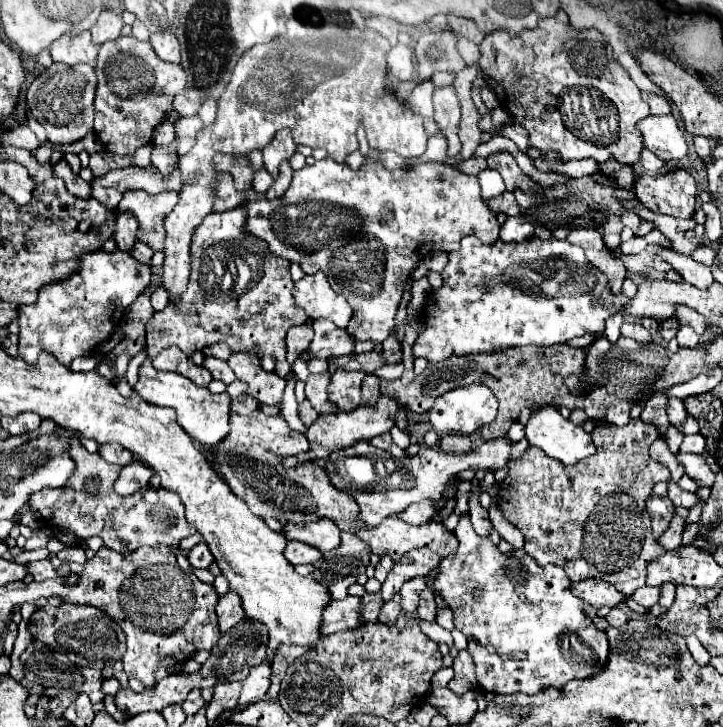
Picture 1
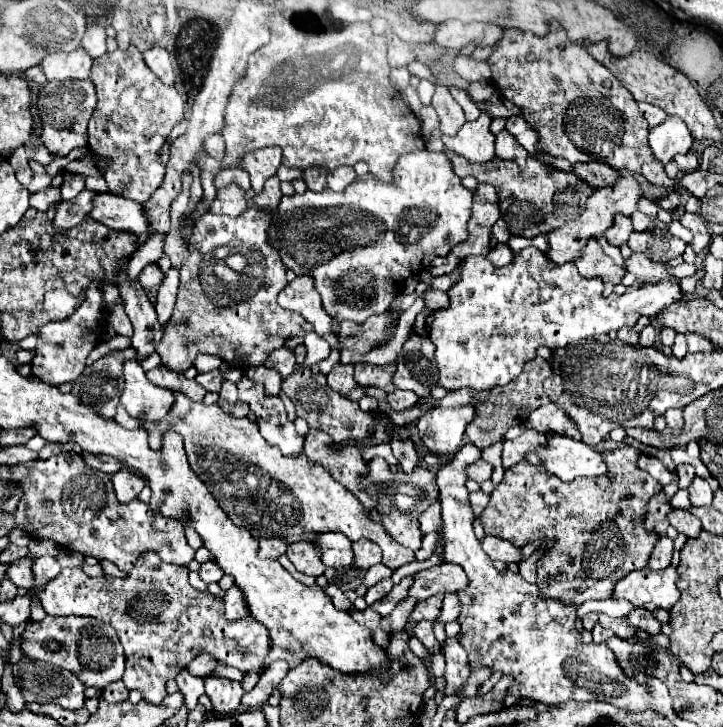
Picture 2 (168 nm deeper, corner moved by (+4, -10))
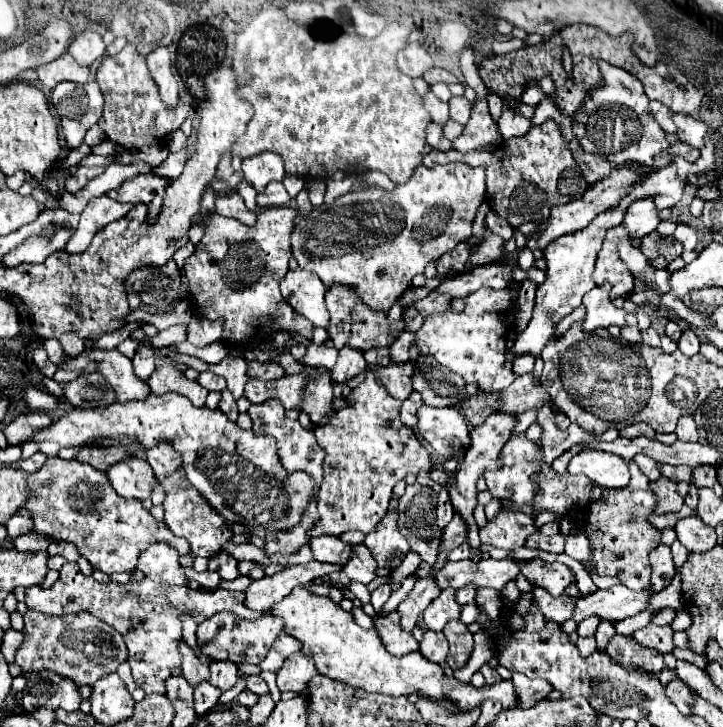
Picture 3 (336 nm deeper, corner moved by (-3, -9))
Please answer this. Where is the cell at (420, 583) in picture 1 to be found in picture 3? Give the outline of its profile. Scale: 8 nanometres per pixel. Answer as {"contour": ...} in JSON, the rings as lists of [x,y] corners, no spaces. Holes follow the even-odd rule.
{"contour":[[[444,589],[424,611],[424,623],[430,631],[442,631],[452,619],[460,619],[460,605],[454,589]]]}

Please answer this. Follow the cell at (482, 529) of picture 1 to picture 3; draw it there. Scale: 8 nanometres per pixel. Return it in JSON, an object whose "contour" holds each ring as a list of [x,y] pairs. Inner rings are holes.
{"contour":[[[534,559],[534,565],[526,565],[522,575],[530,585],[546,589],[552,597],[560,597],[570,583],[576,583],[576,577],[568,565],[546,563],[542,559]]]}

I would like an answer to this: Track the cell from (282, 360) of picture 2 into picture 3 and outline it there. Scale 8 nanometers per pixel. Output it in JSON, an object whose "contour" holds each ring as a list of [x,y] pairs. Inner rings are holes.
{"contour":[[[250,361],[246,375],[248,375],[248,379],[272,381],[272,379],[282,377],[284,375],[284,369],[278,363],[256,363],[256,361]]]}

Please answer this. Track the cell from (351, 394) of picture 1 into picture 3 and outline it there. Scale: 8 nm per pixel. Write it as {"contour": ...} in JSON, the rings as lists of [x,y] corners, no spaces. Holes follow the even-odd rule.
{"contour":[[[342,347],[338,353],[340,353],[338,361],[332,369],[332,379],[336,383],[344,383],[346,379],[352,379],[366,369],[366,359],[362,351],[352,349],[352,347]]]}

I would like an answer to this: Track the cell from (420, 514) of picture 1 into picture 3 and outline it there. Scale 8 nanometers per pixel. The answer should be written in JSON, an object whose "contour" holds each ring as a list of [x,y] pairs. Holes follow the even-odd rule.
{"contour":[[[442,487],[442,491],[438,493],[438,507],[436,507],[436,513],[438,513],[438,525],[440,525],[440,527],[446,527],[446,525],[452,521],[454,509],[452,509],[452,505],[450,505],[448,489],[444,489],[444,487]]]}

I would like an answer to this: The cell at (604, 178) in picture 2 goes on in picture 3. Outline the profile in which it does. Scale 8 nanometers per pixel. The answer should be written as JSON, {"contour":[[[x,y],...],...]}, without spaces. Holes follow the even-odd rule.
{"contour":[[[576,137],[570,141],[570,147],[572,147],[574,159],[576,159],[576,163],[580,165],[582,175],[584,175],[584,179],[586,179],[588,183],[600,181],[600,179],[606,177],[606,173],[612,169],[612,165],[610,165],[606,159],[602,159],[602,157],[598,157],[598,155],[592,155],[592,153],[586,153],[586,151],[580,147],[580,143],[578,143]]]}

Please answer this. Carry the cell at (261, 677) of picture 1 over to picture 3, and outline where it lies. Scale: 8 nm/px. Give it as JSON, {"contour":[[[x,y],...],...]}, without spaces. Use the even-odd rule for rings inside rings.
{"contour":[[[294,653],[294,657],[288,657],[282,665],[282,669],[276,673],[278,677],[278,689],[280,691],[294,691],[302,693],[308,687],[308,681],[316,675],[314,661],[306,657],[304,653]]]}

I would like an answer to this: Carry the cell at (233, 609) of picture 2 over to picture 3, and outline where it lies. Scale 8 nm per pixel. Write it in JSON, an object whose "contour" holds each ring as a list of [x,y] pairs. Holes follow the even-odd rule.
{"contour":[[[310,561],[308,565],[296,565],[290,569],[284,569],[278,575],[264,577],[258,581],[252,581],[246,589],[246,607],[252,611],[266,611],[274,607],[278,601],[282,601],[290,591],[298,585],[308,585],[316,579],[326,579],[332,573],[340,573],[344,565],[330,565],[330,563],[318,563]]]}

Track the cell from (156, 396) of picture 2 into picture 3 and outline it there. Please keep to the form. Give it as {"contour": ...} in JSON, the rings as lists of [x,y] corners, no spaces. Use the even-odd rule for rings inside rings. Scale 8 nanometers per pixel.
{"contour":[[[92,347],[90,351],[84,351],[76,359],[66,357],[62,367],[68,371],[74,369],[78,375],[100,373],[108,381],[108,385],[114,389],[116,401],[120,403],[142,401],[150,395],[148,385],[144,381],[138,381],[138,377],[134,377],[132,361],[122,353],[118,353],[116,349],[106,351],[106,349]]]}

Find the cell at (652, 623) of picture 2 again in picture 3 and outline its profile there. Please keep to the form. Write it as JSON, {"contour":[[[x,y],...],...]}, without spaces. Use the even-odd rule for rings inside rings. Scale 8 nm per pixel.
{"contour":[[[648,625],[640,631],[636,631],[632,637],[642,645],[642,647],[648,647],[648,649],[654,649],[662,655],[666,653],[672,653],[674,649],[674,643],[672,643],[672,627],[670,625],[664,625],[664,627],[658,627],[658,625]]]}

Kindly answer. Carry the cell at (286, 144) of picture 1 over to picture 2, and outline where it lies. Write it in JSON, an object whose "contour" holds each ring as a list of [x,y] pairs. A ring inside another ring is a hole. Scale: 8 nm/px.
{"contour":[[[271,146],[271,148],[257,150],[255,154],[247,154],[247,158],[243,158],[241,168],[249,172],[251,186],[257,194],[263,192],[265,180],[277,172],[281,164],[281,156],[283,156],[283,150],[279,146]]]}

